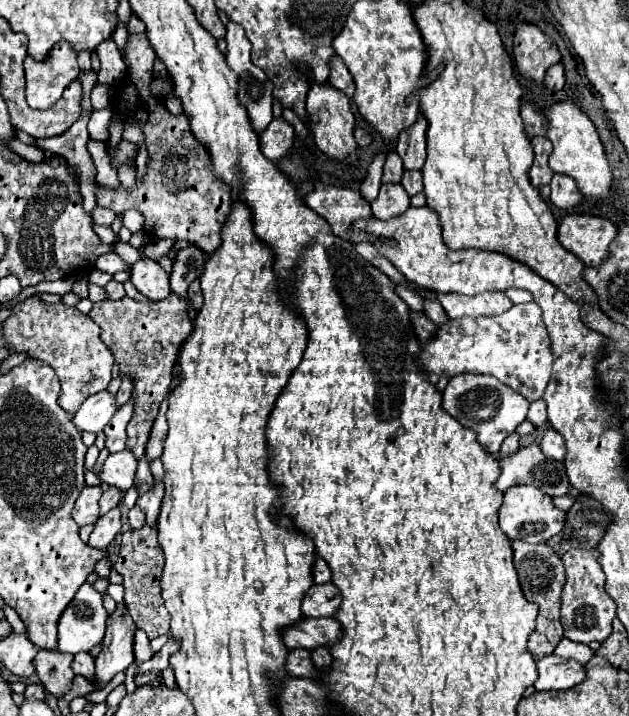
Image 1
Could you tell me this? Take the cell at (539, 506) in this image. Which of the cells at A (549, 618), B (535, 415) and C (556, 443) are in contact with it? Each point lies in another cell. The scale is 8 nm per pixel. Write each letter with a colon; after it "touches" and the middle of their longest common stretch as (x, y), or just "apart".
A: touches (528, 542)
B: apart
C: apart

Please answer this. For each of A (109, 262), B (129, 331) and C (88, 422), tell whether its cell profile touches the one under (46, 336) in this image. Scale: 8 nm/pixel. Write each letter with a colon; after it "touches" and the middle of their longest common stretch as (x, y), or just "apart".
A: apart
B: touches (101, 337)
C: touches (86, 398)

